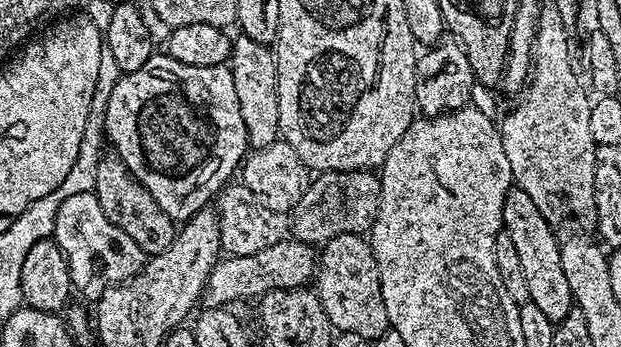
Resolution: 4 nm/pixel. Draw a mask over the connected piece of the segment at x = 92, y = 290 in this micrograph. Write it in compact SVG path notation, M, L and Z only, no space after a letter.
M91 189L83 190L87 191L75 191L60 201L50 234L67 259L70 282L85 298L96 301L107 286L127 281L138 273L145 263L145 256L123 231L113 225L113 221L109 221L109 217L105 217L98 194Z

